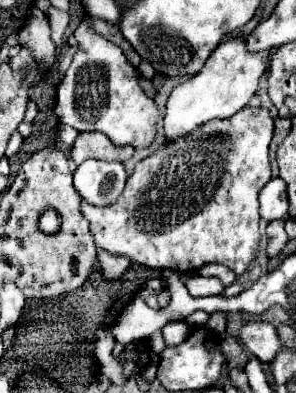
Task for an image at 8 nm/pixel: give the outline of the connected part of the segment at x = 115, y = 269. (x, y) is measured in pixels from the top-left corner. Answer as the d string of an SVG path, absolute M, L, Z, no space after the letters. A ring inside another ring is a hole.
M98 248L98 260L102 264L106 278L120 278L120 274L130 266L130 260L124 256L112 256L110 252L104 252Z

